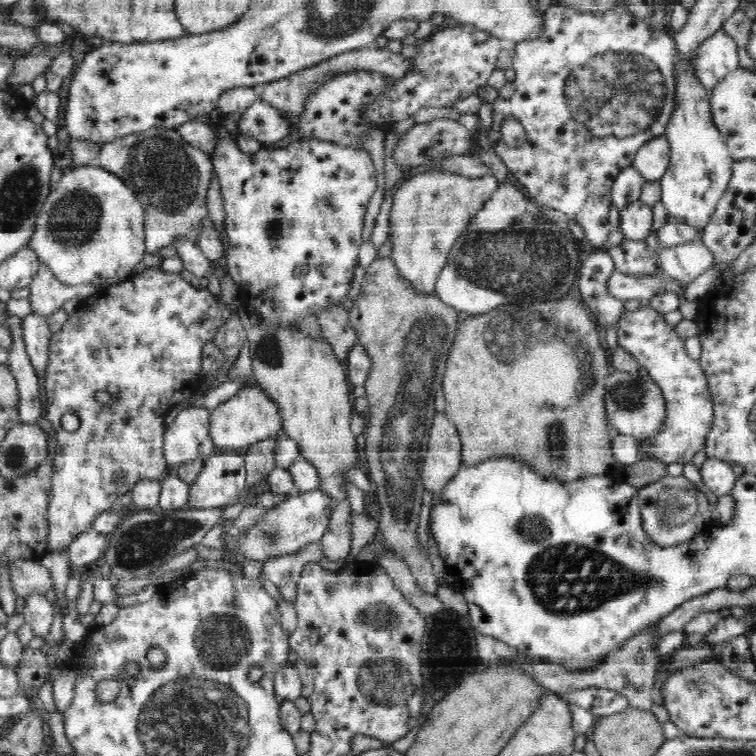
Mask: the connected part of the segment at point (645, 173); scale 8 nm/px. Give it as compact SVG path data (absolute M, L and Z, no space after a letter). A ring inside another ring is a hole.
M666 136L652 138L639 148L633 166L646 182L660 182L670 166L671 148Z

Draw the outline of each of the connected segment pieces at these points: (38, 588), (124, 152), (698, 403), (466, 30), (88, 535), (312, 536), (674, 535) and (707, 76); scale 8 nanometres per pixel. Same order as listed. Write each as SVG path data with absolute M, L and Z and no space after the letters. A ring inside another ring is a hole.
M15 559L8 562L8 568L18 596L28 597L34 592L44 594L53 586L50 571L38 561Z
M155 128L131 134L101 146L99 167L112 172L134 192L144 209L144 245L146 252L158 252L181 237L197 243L202 222L207 216L207 193L215 177L211 156L186 142L175 129Z
M640 306L632 312L626 311L622 316L623 325L617 332L619 347L646 368L666 399L667 418L658 434L639 447L639 454L641 457L656 458L667 466L673 462L683 465L691 462L694 454L705 448L714 418L712 394L700 362L690 358L684 338L678 336L674 326L651 306Z
M459 26L453 29L437 30L422 44L418 44L416 56L411 58L414 69L405 77L390 80L390 93L367 106L367 118L372 122L397 122L414 116L420 108L428 106L452 107L456 100L472 96L482 84L486 85L490 74L496 69L496 58L502 50L501 39L474 26Z
M93 528L79 534L68 548L69 559L73 567L83 570L96 562L108 548L109 536L97 533Z
M320 489L287 495L281 503L267 509L266 516L254 524L246 536L238 538L238 554L266 562L268 559L295 553L310 542L319 542L328 530L332 506L332 497L325 496Z
M668 470L655 483L639 488L638 496L641 516L644 518L644 530L648 532L653 543L656 542L664 548L692 540L696 533L705 531L711 520L712 504L683 474L673 477Z
M722 28L697 46L692 56L692 74L708 96L720 81L738 68L738 46Z

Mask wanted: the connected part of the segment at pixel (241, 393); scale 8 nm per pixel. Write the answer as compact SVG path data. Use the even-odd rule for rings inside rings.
M255 382L241 386L230 400L214 408L210 414L208 428L209 437L219 452L241 452L260 440L276 438L280 430L280 409L276 408L276 401L268 400L264 391Z

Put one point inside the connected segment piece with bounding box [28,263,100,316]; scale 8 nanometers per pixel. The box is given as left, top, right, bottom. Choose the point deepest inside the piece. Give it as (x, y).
(47, 294)

